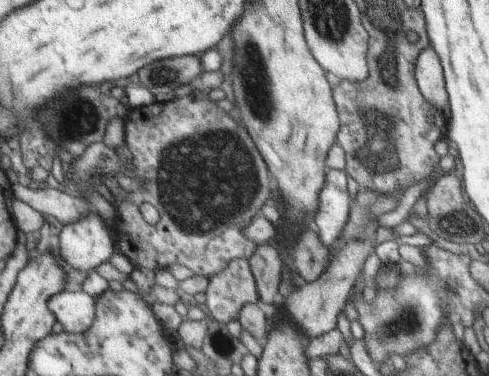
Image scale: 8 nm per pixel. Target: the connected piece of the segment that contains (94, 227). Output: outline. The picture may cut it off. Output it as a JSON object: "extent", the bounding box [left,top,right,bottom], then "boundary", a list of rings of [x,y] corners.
{"extent":[60,211,115,273],"boundary":[[[96,211],[74,224],[67,224],[60,233],[62,259],[83,273],[95,271],[115,253],[111,235]]]}

